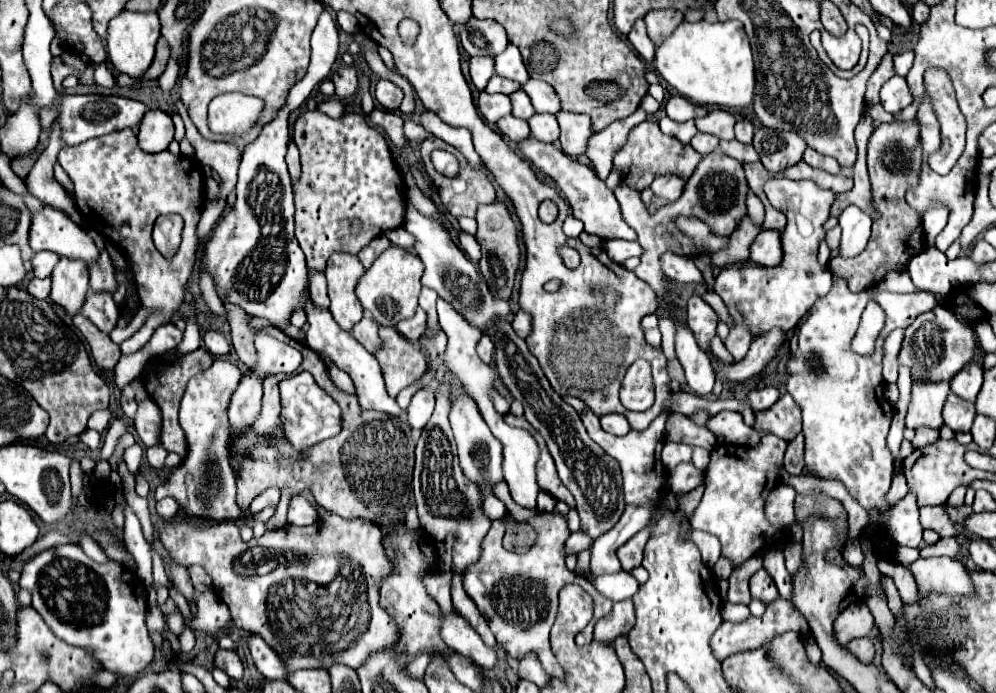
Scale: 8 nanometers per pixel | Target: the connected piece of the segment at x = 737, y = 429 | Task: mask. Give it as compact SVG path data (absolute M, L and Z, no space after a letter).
M722 410L718 412L716 416L710 416L708 422L706 422L706 428L714 434L714 436L724 436L728 438L730 444L758 444L760 442L760 436L744 424L742 416L738 412L728 412L728 410Z

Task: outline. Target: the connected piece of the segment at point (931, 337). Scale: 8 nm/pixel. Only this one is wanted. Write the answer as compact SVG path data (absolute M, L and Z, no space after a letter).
M938 304L936 308L918 314L916 320L906 328L904 342L898 354L898 364L910 368L912 380L920 382L950 382L966 362L970 362L976 354L976 340L974 332L958 322L956 314L948 308Z

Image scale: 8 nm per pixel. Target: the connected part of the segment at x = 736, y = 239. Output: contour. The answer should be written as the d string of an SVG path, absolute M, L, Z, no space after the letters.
M744 216L744 220L738 224L738 228L730 234L728 246L724 250L718 250L712 256L714 266L728 268L728 266L734 266L734 264L748 262L748 258L750 258L750 244L754 242L758 232L760 232L760 228L756 228L752 224L750 216Z

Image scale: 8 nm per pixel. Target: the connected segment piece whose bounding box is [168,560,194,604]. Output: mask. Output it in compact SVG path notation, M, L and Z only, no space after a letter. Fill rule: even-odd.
M168 560L168 568L170 568L170 580L174 584L174 588L186 598L188 604L194 604L194 588L188 576L188 568L186 566L178 566L174 560Z

